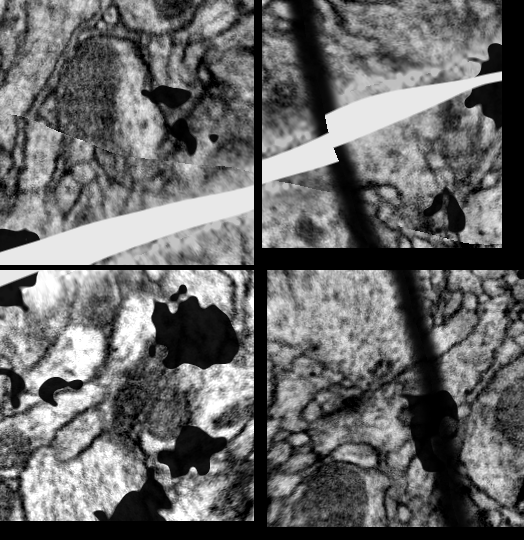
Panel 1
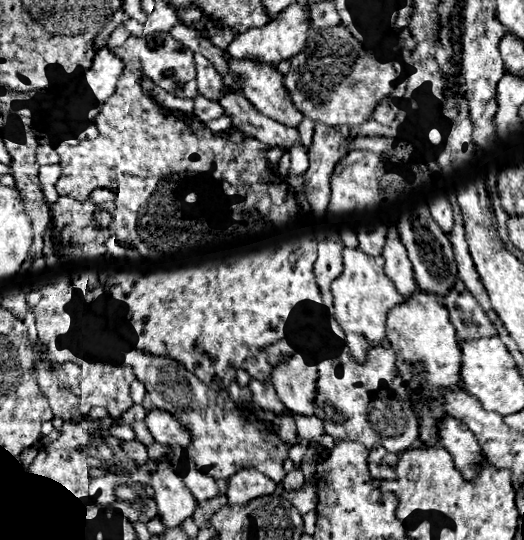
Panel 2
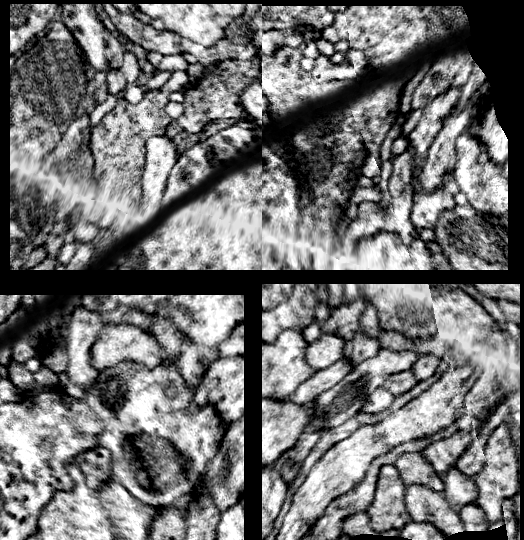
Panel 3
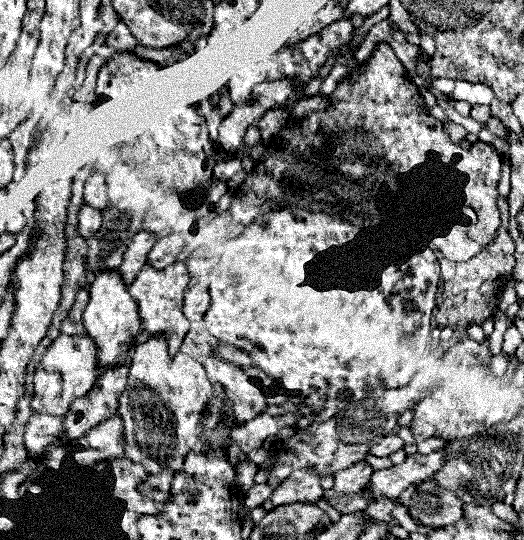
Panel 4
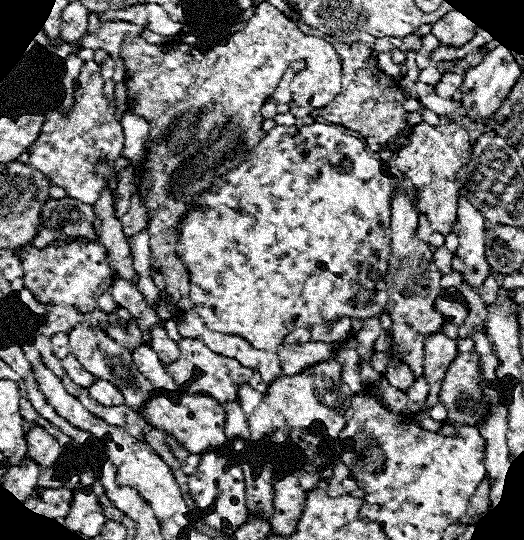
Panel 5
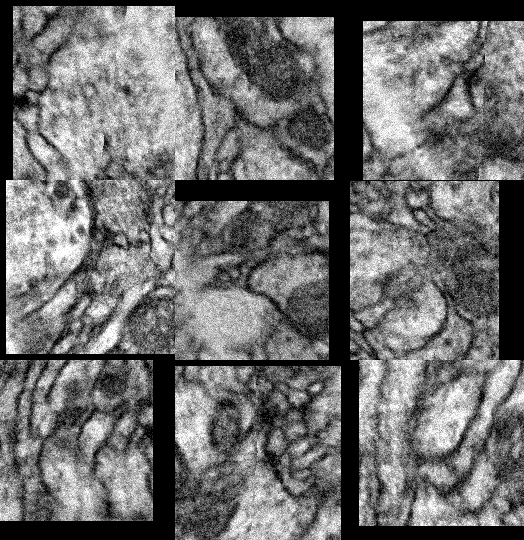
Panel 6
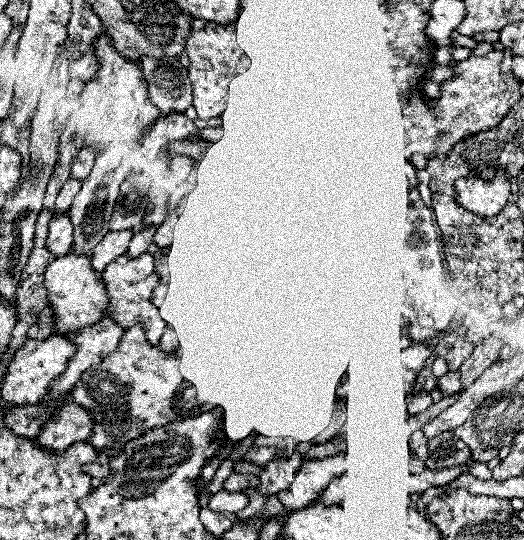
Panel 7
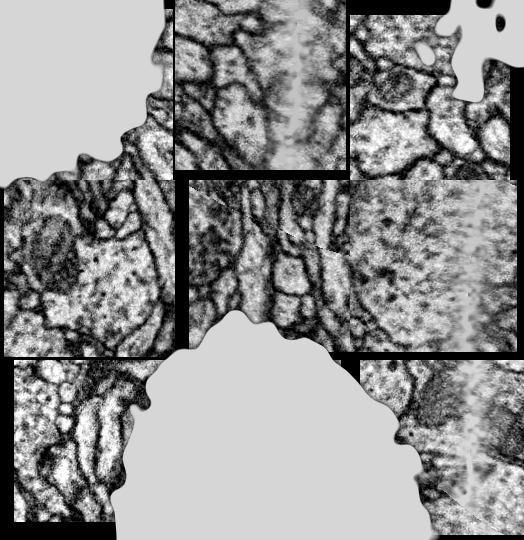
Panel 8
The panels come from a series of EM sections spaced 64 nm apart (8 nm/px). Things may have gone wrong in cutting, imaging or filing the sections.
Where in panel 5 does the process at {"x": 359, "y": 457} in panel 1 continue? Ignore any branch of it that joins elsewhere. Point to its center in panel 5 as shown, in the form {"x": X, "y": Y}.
{"x": 441, "y": 350}

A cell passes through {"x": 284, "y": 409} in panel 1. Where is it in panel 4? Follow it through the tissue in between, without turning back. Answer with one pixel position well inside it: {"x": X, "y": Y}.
{"x": 247, "y": 400}

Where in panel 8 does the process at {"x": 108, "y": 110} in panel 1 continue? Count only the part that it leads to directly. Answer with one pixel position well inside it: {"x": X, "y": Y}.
{"x": 388, "y": 143}

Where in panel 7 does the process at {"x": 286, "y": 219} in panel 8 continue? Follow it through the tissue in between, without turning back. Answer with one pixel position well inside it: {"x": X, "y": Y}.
{"x": 302, "y": 489}

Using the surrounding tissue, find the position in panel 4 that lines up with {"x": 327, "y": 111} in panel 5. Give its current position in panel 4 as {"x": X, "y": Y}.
{"x": 444, "y": 262}

